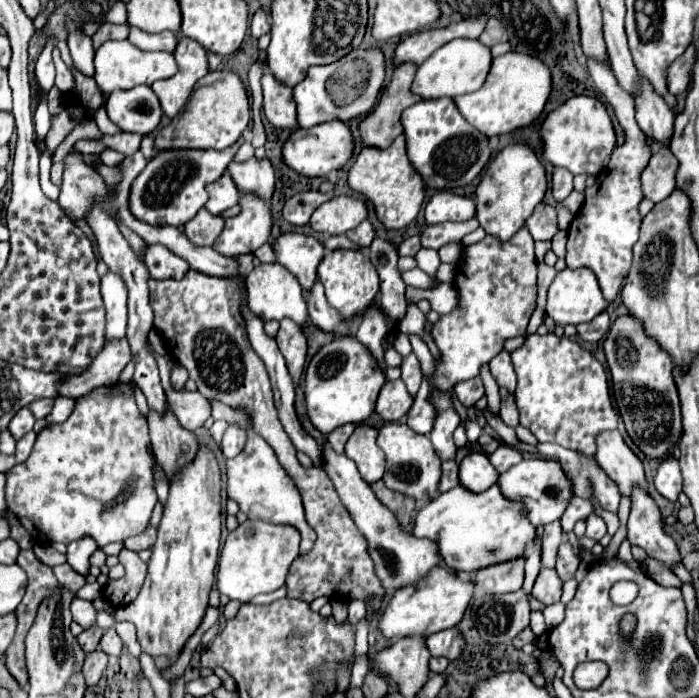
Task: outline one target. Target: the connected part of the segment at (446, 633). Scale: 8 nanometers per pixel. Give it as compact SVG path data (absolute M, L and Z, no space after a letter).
M450 627L428 637L428 649L434 657L446 657L450 661L456 661L460 659L464 647L466 647L466 641L458 631L458 627Z

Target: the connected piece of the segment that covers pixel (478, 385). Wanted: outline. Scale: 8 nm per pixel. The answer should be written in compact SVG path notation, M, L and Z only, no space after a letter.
M476 377L476 379L468 379L468 381L456 383L454 395L458 397L458 401L460 401L464 407L474 407L476 401L478 401L480 397L484 397L484 385L482 385L482 379Z

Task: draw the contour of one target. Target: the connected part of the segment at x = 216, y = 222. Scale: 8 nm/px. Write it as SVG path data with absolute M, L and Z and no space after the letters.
M200 209L194 219L190 219L184 225L186 237L198 245L198 247L212 247L214 241L218 239L220 231L224 229L224 219L218 215L208 213L206 209Z

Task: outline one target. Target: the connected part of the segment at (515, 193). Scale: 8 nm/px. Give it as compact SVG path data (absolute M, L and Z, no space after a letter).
M526 143L506 145L494 159L490 159L482 173L476 189L476 217L488 235L496 235L498 239L506 241L534 213L536 205L546 193L546 187L546 169L536 151Z

